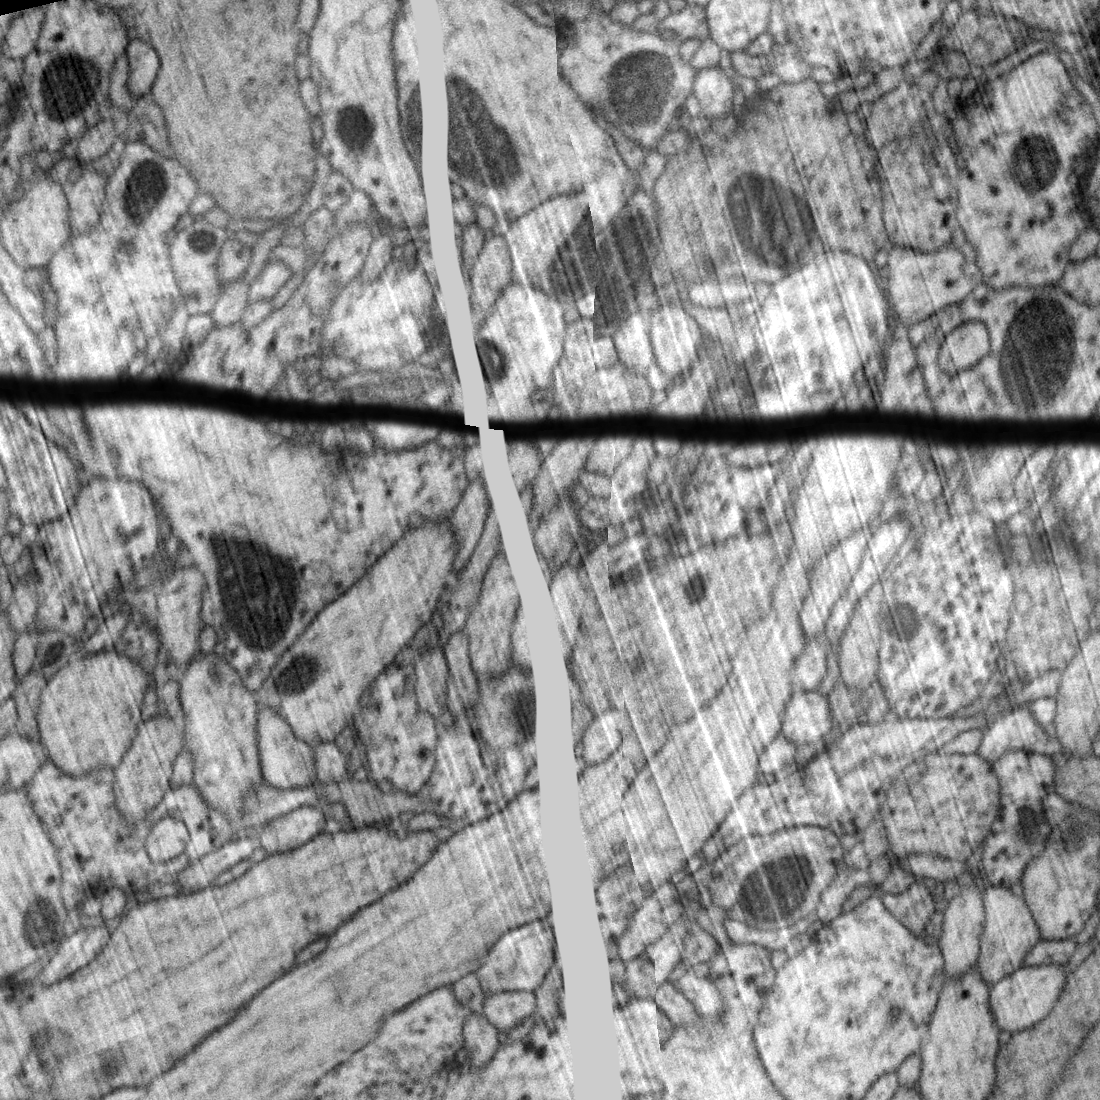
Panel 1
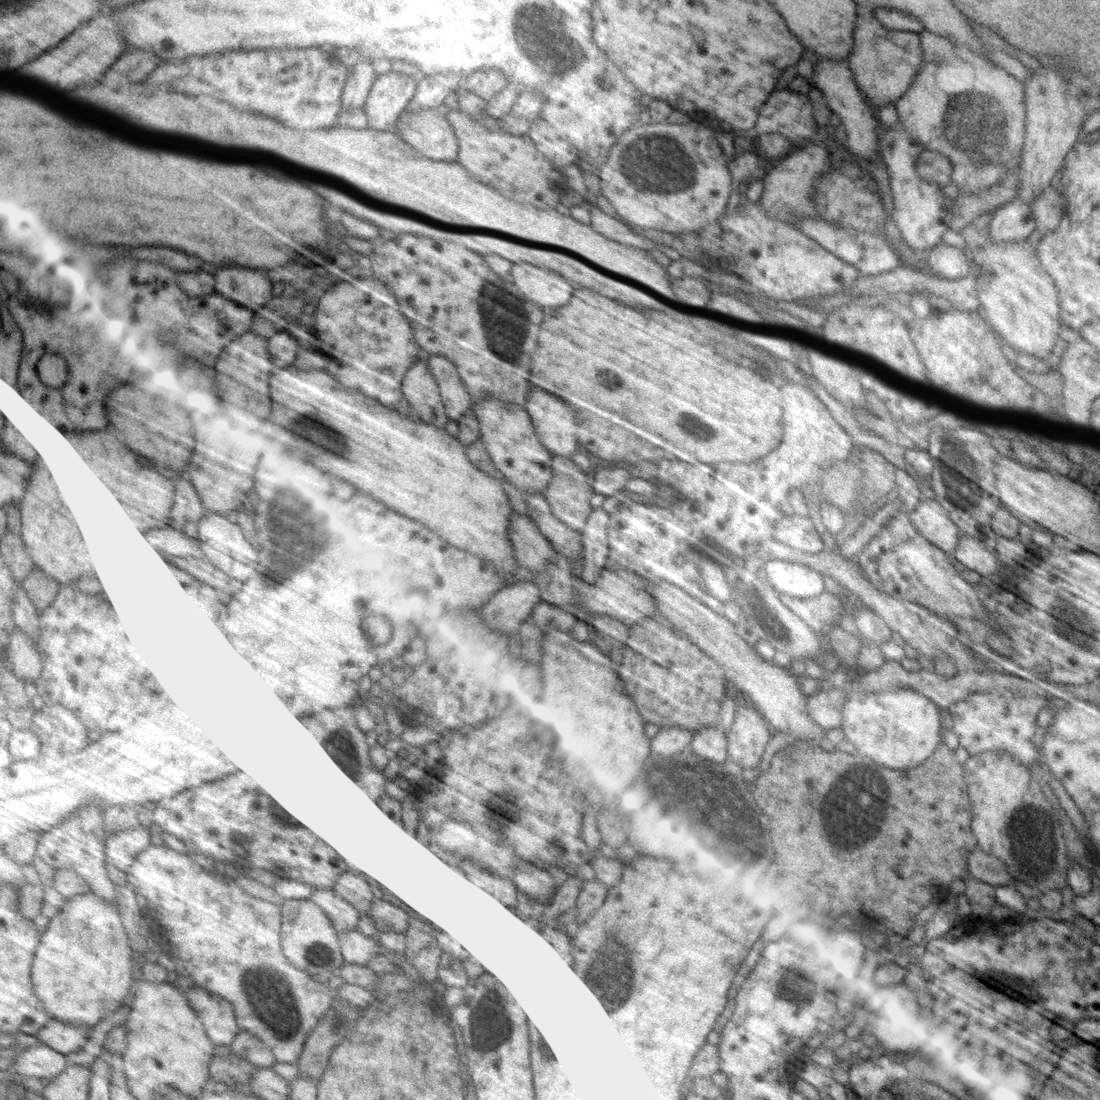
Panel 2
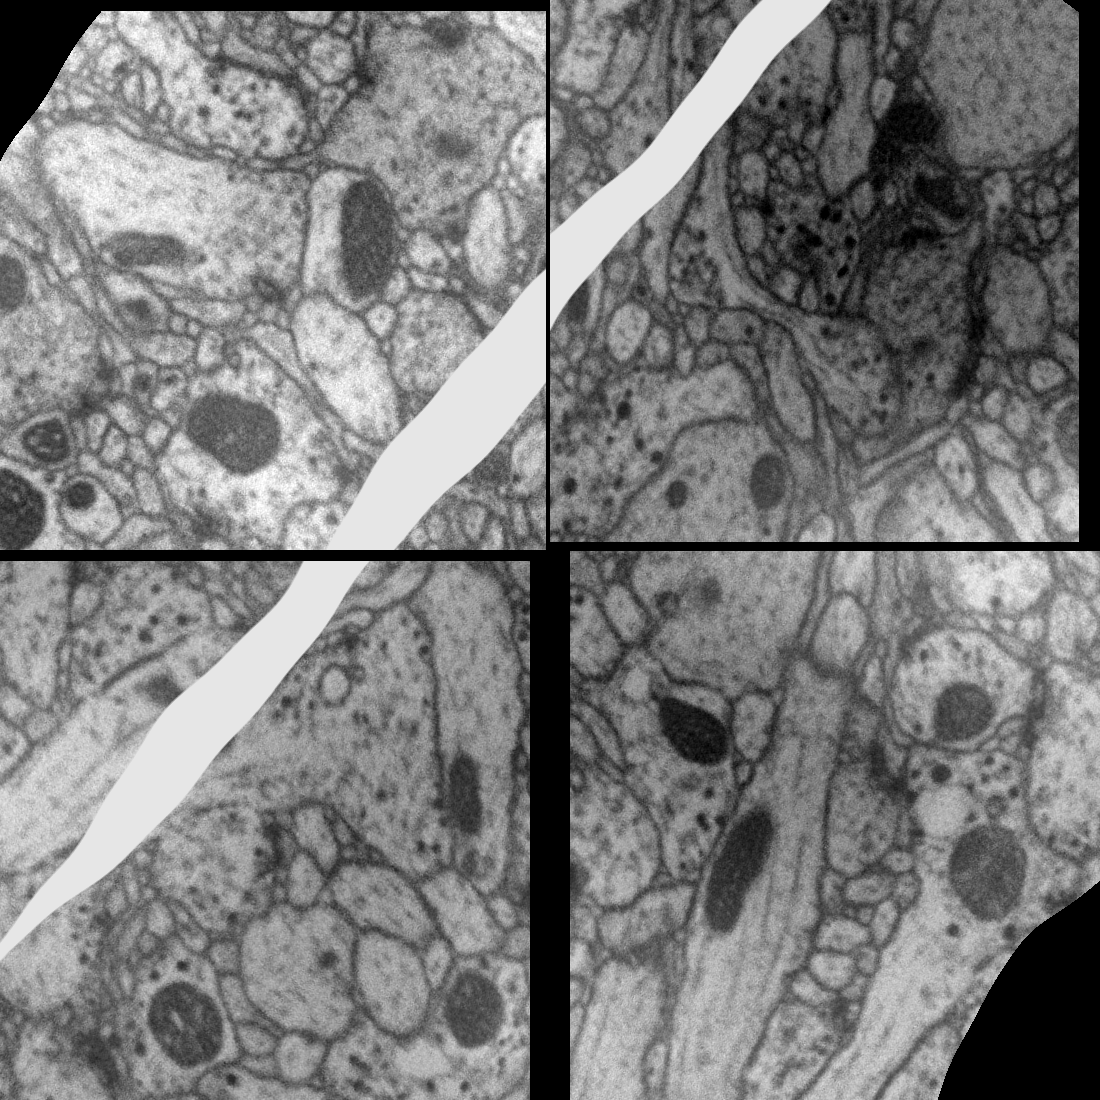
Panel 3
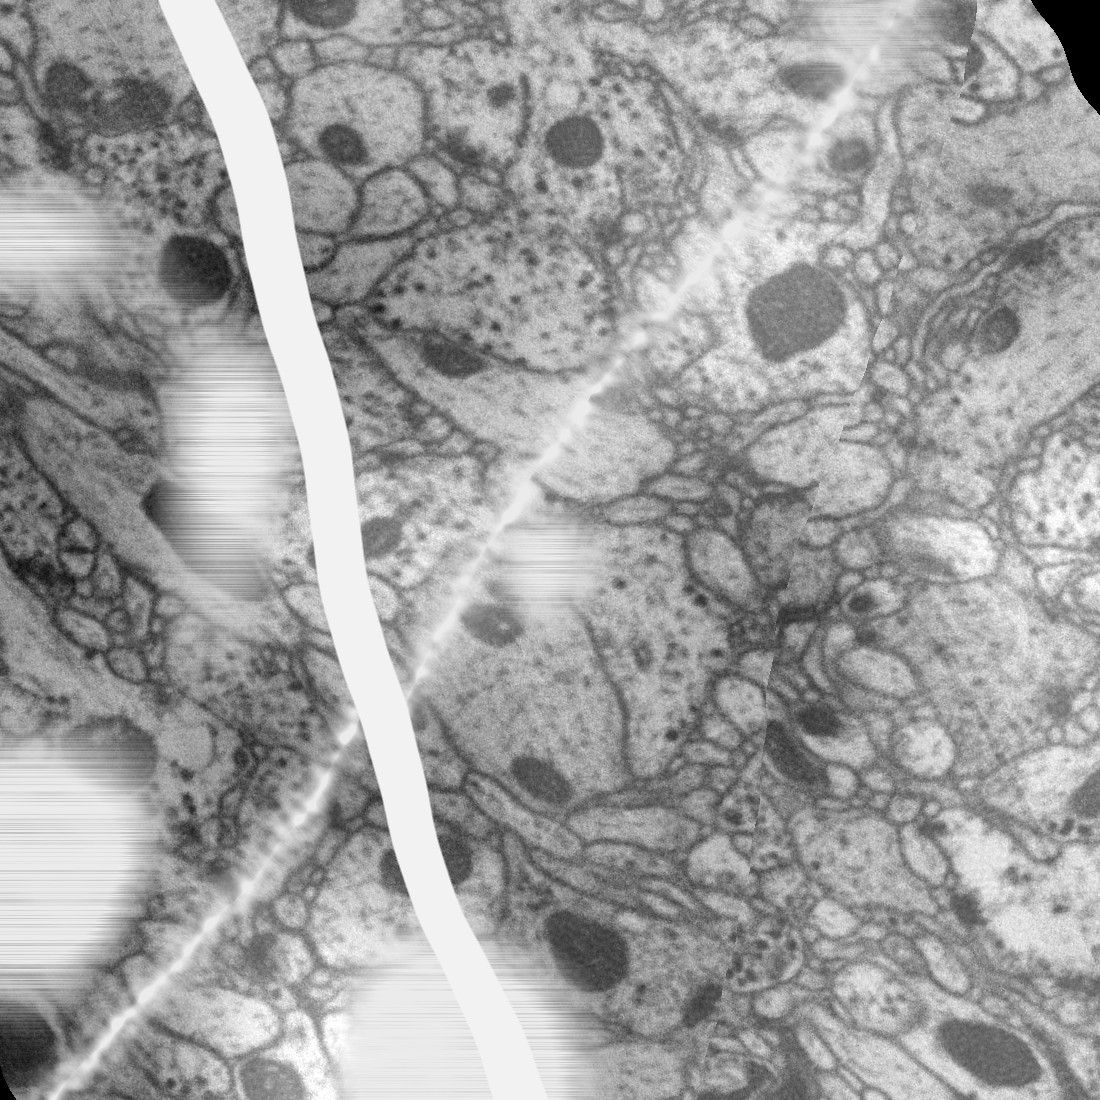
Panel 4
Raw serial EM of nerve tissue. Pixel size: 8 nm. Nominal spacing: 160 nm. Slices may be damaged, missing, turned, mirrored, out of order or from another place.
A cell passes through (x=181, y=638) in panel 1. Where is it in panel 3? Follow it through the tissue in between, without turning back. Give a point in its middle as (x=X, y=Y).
(x=312, y=828)

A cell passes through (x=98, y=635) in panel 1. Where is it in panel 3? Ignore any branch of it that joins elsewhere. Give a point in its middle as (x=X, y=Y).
(x=305, y=876)

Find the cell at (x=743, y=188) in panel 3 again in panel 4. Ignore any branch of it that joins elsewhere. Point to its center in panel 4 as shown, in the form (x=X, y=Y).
(x=830, y=917)

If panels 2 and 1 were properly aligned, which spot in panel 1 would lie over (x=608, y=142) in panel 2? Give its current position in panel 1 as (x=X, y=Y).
(x=739, y=926)

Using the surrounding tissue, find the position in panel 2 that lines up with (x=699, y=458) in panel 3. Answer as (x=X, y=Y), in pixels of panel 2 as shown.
(x=743, y=435)

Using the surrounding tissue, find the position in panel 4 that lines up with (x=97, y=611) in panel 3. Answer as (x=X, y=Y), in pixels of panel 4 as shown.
(x=671, y=126)

